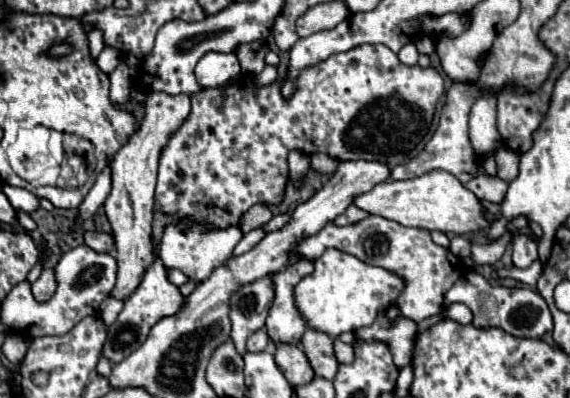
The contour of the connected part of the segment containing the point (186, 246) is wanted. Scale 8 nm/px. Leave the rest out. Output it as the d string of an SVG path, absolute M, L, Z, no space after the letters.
M182 219L166 227L160 245L160 259L166 269L180 269L188 279L202 283L210 277L210 273L216 267L222 267L232 257L232 251L240 239L242 239L242 231L238 227L210 229L206 225Z

